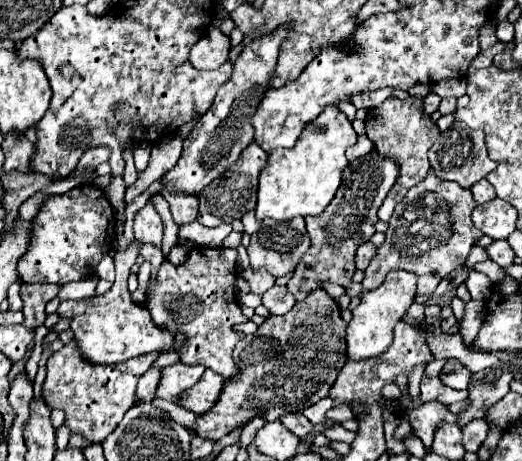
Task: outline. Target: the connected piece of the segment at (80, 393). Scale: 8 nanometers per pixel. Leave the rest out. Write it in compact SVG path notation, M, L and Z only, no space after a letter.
M71 341L63 349L55 351L47 361L43 399L49 407L59 407L67 413L65 425L71 429L71 433L83 435L89 443L101 443L133 407L135 385L147 369L149 365L125 365L125 361L111 365L93 365L83 359L77 343Z

